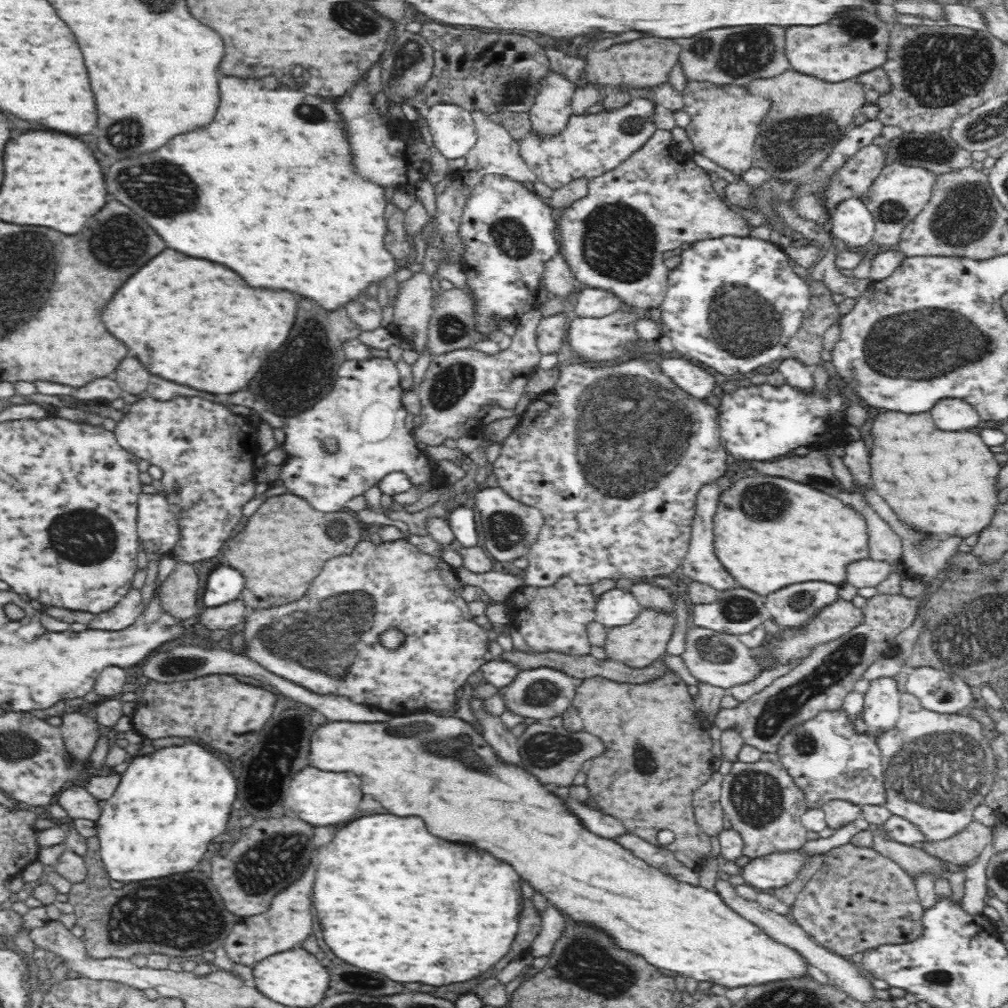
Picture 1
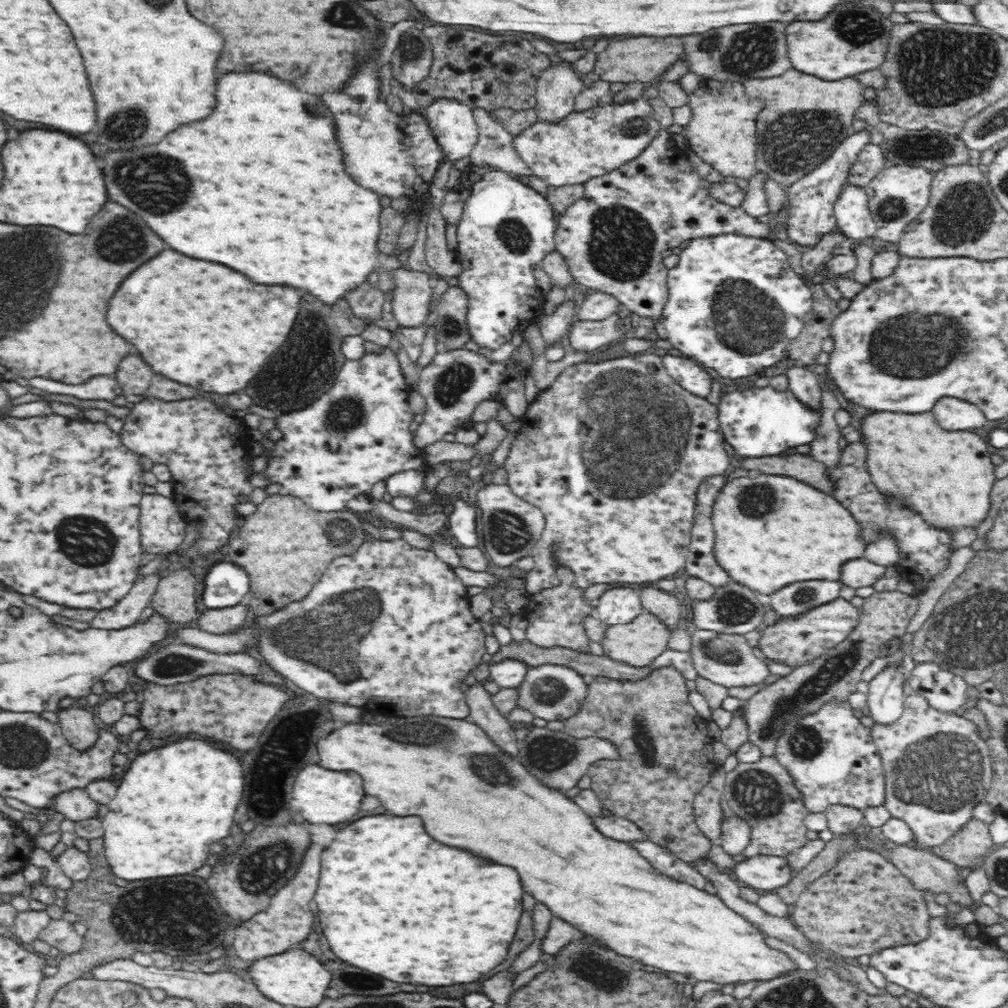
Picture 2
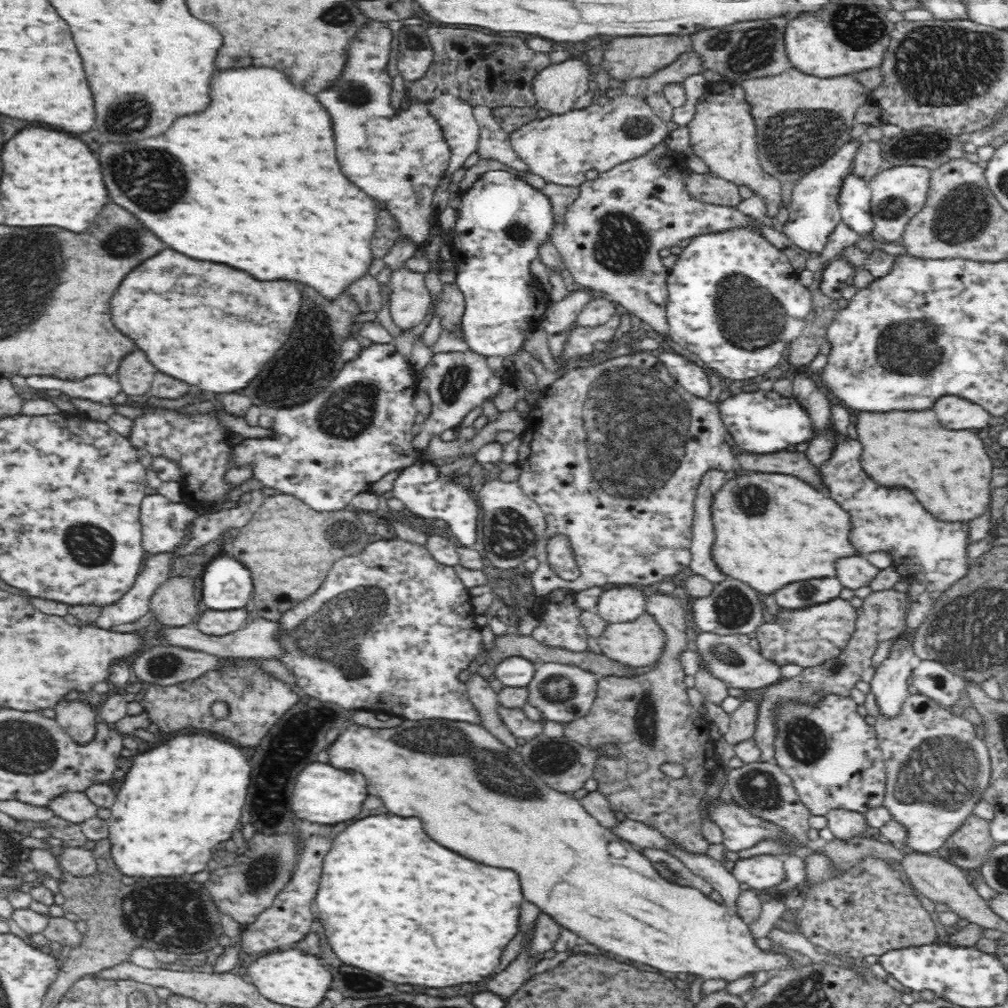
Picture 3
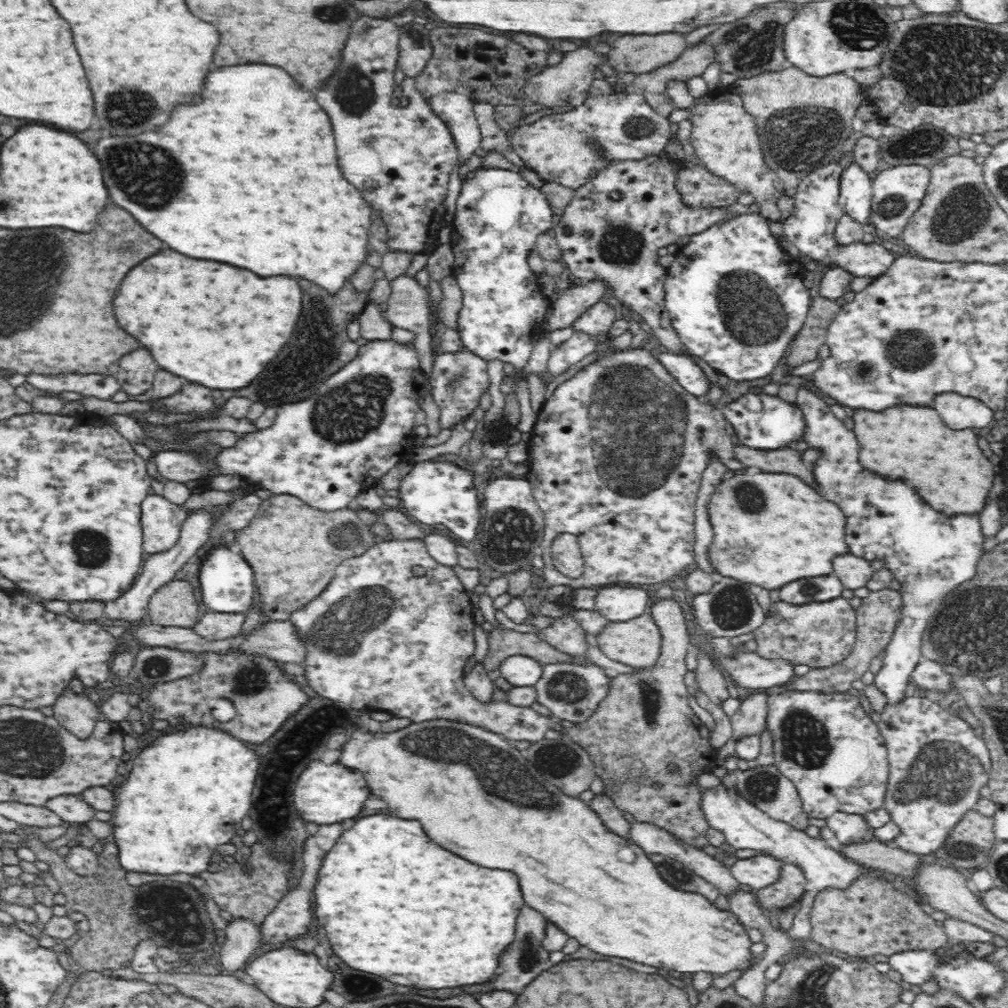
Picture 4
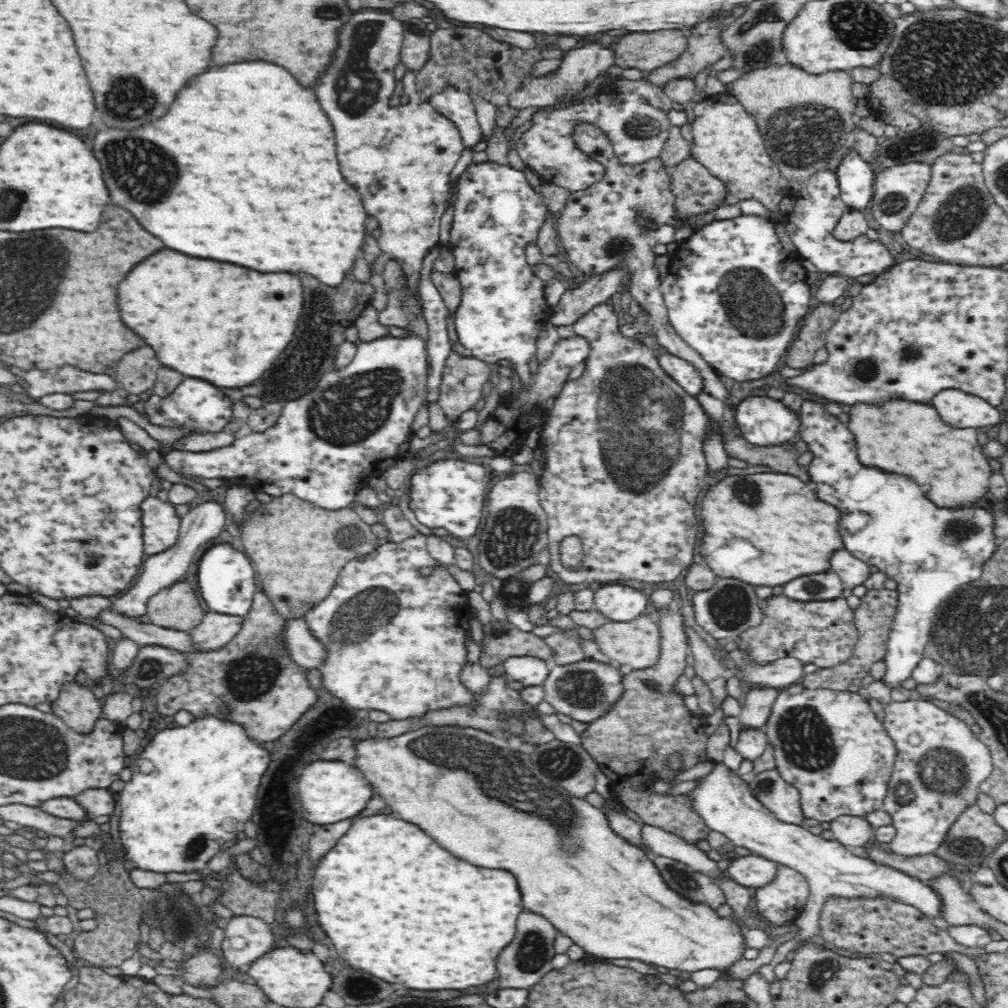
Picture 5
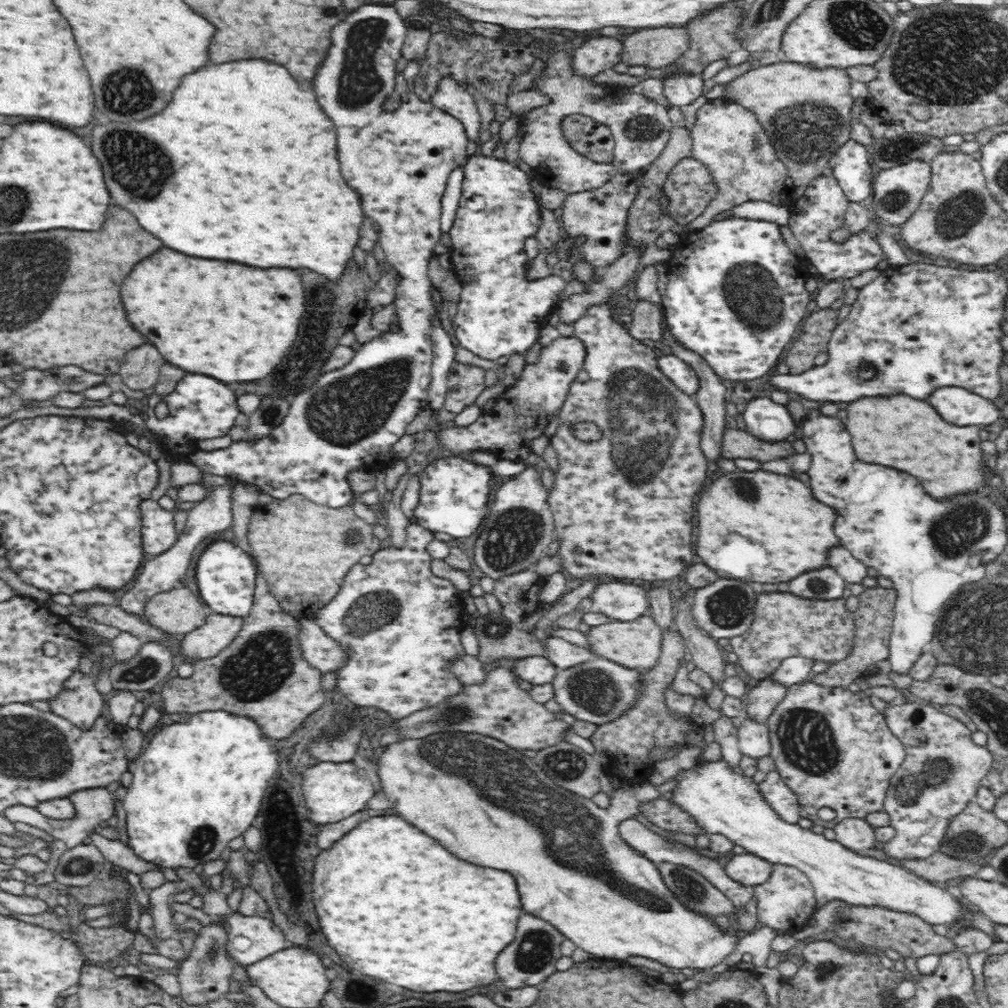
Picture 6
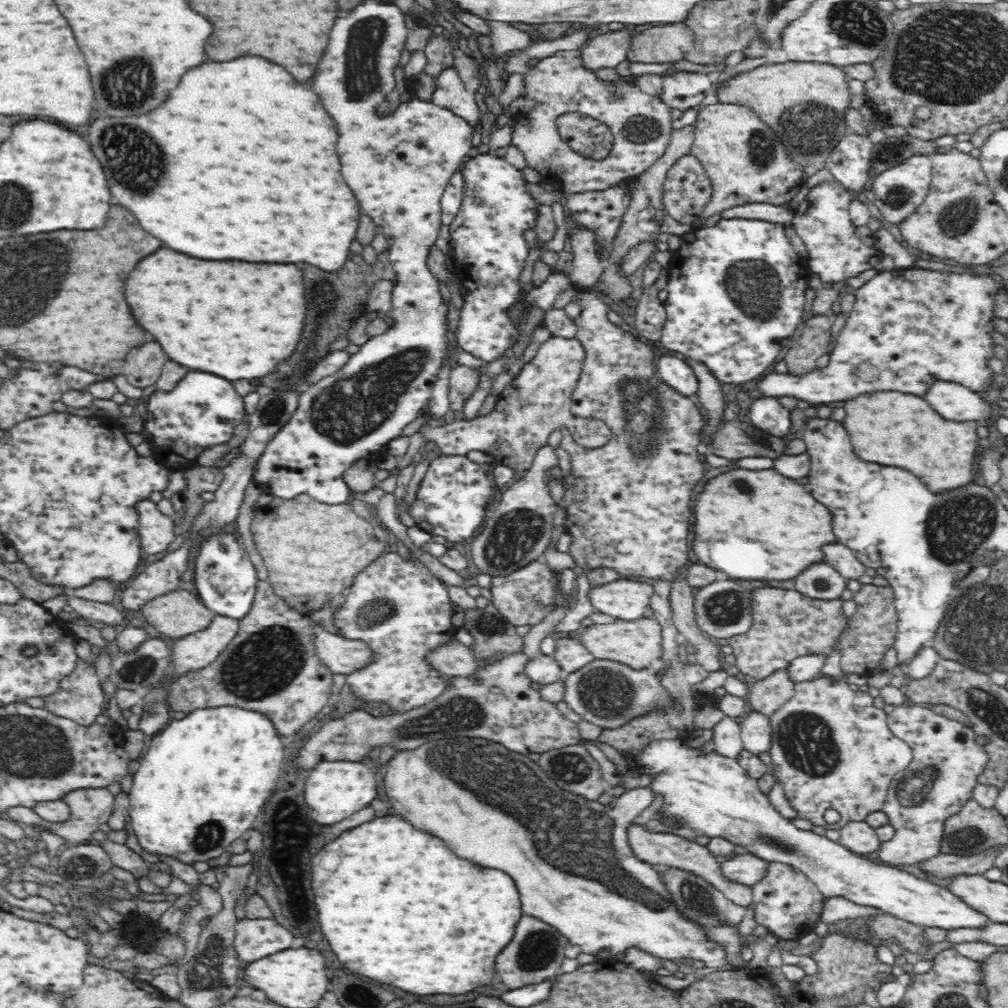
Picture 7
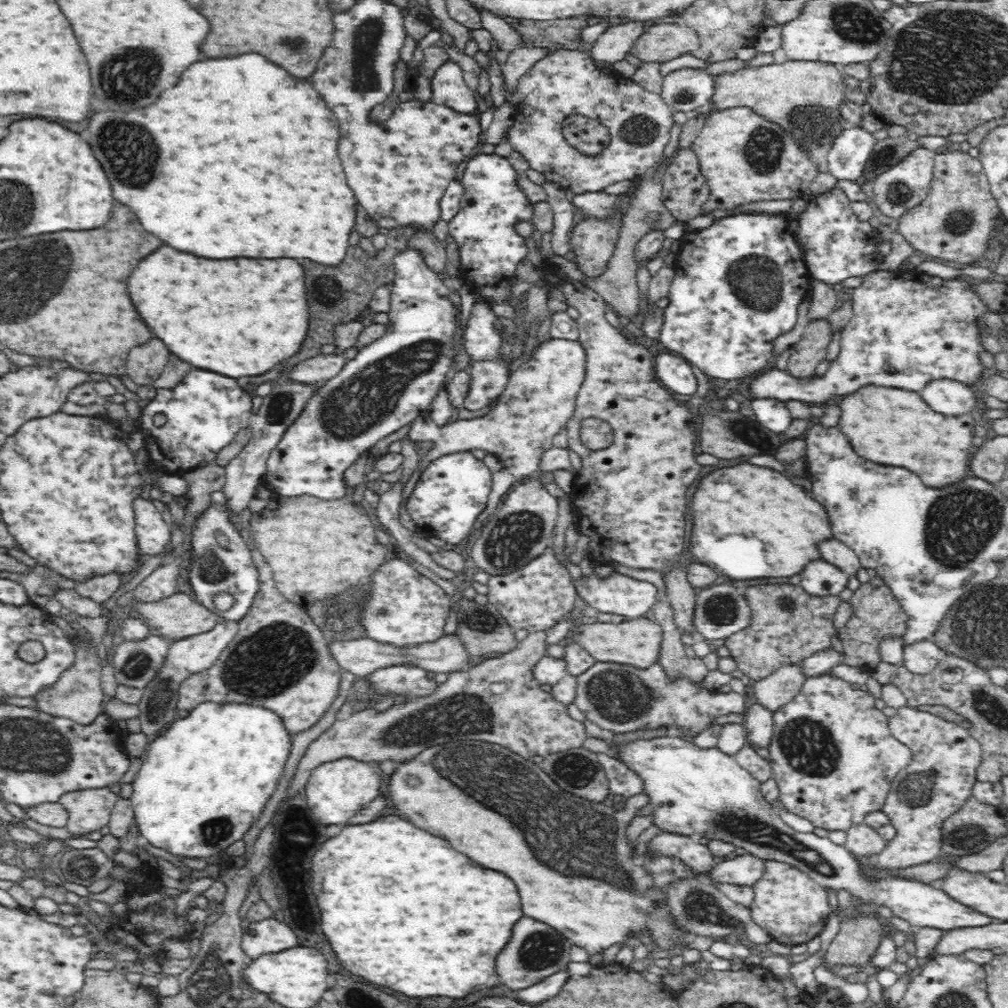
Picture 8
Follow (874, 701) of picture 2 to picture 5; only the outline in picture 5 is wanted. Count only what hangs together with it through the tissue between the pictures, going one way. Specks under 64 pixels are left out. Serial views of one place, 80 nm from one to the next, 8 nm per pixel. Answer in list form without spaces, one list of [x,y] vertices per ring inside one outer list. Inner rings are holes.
[[[804,400],[802,402],[802,408],[800,408],[800,420],[802,420],[802,440],[808,444],[808,448],[813,452],[812,464],[808,466],[810,468],[810,476],[812,480],[818,484],[816,492],[820,496],[820,500],[826,500],[834,506],[840,508],[842,512],[842,538],[844,538],[844,544],[848,548],[848,552],[851,552],[856,558],[867,562],[870,565],[877,566],[879,570],[885,573],[889,578],[895,580],[898,584],[897,591],[899,592],[899,603],[897,608],[897,615],[895,616],[892,632],[890,632],[885,656],[883,659],[884,665],[886,665],[886,672],[880,679],[882,685],[888,688],[890,691],[896,690],[899,686],[911,677],[912,672],[918,667],[918,664],[925,657],[925,646],[929,642],[929,631],[933,624],[934,618],[937,616],[938,608],[941,606],[941,602],[954,590],[958,589],[962,584],[976,580],[981,576],[981,569],[995,545],[1000,542],[1000,539],[994,536],[992,532],[992,525],[990,525],[990,511],[982,508],[970,508],[966,512],[946,512],[946,510],[940,510],[940,508],[934,508],[934,504],[930,504],[922,494],[920,494],[920,488],[914,480],[906,480],[906,476],[890,476],[890,474],[884,474],[884,472],[878,472],[876,468],[864,468],[860,462],[858,462],[858,456],[856,456],[856,440],[854,440],[854,434],[846,428],[846,424],[842,424],[836,416],[828,414],[826,412],[826,406],[816,402],[816,400]]]

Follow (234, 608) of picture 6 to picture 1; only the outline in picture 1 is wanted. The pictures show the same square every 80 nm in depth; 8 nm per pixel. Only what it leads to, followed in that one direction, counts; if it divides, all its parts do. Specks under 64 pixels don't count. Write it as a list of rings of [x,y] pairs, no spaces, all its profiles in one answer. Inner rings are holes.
[[[232,567],[218,568],[208,577],[203,602],[207,607],[220,606],[239,598],[242,590],[242,576]]]

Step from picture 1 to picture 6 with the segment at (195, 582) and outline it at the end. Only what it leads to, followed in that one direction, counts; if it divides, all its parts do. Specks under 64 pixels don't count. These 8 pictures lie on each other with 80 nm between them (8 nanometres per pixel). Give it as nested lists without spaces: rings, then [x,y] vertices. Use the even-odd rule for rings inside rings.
[[[186,587],[154,595],[142,612],[150,625],[170,635],[187,635],[201,627],[211,613],[211,609]]]

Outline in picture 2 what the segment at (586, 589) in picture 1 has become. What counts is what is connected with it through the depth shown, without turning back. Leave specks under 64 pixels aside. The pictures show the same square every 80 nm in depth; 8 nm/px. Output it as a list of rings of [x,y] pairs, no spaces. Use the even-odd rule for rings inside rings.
[[[558,568],[556,576],[559,580],[556,586],[527,594],[526,604],[520,612],[528,622],[526,640],[536,648],[556,647],[589,653],[590,640],[586,635],[584,620],[595,616],[596,601],[586,596],[585,588],[581,589],[575,584],[574,575],[568,571],[568,568]]]

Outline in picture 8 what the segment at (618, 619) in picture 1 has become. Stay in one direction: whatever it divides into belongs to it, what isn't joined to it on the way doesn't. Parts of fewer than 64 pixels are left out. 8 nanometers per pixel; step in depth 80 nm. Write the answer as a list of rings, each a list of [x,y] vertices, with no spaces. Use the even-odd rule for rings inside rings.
[[[615,570],[606,578],[598,577],[595,573],[589,576],[583,576],[575,579],[577,595],[582,598],[586,605],[596,608],[598,612],[606,614],[620,614],[628,616],[629,619],[638,619],[644,617],[644,614],[654,606],[658,589],[656,585],[642,581],[634,576],[626,576]]]

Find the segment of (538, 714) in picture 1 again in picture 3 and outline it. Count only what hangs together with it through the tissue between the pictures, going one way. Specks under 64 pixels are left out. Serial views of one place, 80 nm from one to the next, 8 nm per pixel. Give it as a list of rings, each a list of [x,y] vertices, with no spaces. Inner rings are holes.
[[[564,663],[537,664],[527,688],[526,703],[542,714],[543,721],[566,723],[586,713],[594,701],[597,676]]]

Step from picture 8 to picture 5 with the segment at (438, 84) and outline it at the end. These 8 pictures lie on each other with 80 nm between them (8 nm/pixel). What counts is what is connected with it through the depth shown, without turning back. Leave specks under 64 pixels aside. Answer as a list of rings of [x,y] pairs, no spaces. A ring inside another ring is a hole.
[[[444,89],[433,94],[428,102],[438,114],[450,120],[454,130],[458,131],[460,144],[464,152],[474,152],[474,147],[483,140],[477,121],[471,94],[456,89]]]

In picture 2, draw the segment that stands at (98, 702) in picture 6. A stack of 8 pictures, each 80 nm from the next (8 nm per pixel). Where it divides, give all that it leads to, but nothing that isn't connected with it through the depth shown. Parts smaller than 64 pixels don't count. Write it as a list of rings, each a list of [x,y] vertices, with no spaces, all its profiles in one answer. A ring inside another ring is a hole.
[[[78,707],[57,711],[59,725],[68,746],[76,752],[90,750],[98,740],[101,729],[94,722],[92,713]]]

